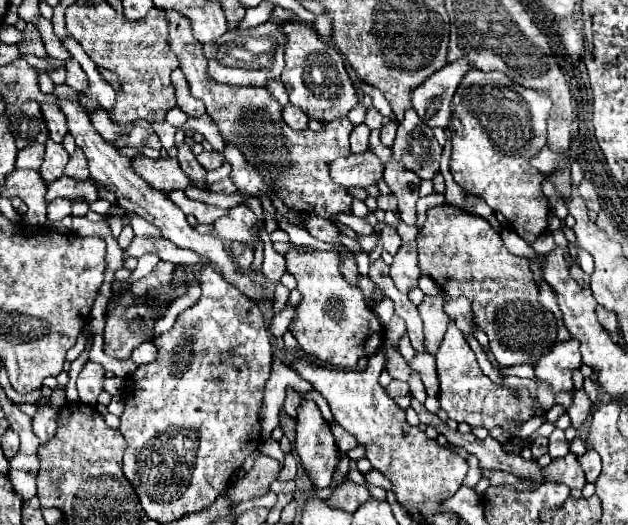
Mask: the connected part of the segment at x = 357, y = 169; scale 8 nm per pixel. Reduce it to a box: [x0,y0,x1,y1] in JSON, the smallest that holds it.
[330,152,382,188]

